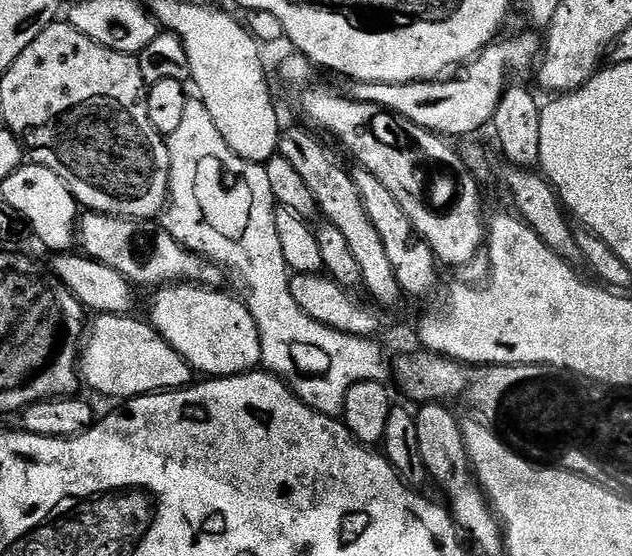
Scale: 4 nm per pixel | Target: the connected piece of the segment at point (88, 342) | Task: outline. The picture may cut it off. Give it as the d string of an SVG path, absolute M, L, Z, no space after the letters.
M98 314L89 321L78 358L81 383L102 396L115 396L118 402L132 400L135 396L149 396L151 392L187 387L192 380L190 363L180 358L180 354L176 354L176 350L168 346L145 319L134 318L130 314Z

